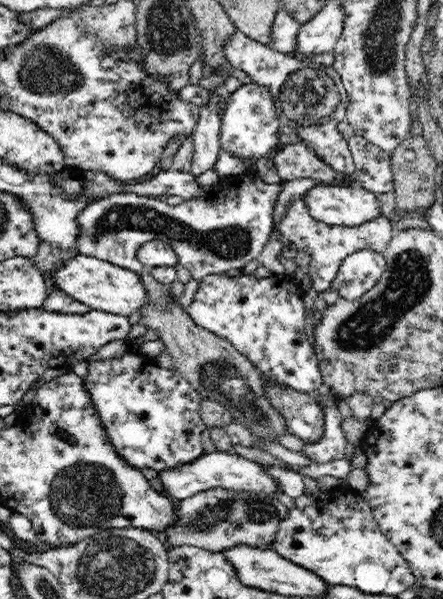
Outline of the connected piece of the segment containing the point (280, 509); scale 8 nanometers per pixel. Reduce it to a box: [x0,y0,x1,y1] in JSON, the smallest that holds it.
[165,489,289,552]

